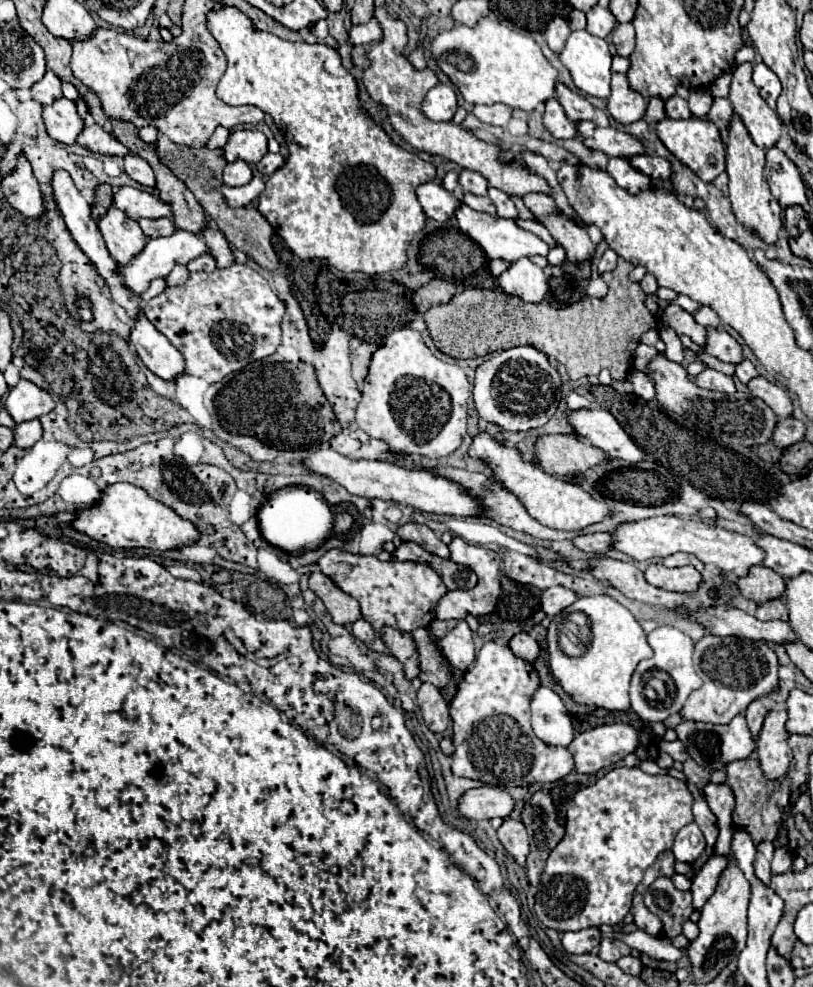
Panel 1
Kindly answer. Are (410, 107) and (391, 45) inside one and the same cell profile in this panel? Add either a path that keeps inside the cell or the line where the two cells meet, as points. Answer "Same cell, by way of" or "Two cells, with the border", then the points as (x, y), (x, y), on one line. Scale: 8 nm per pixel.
Same cell, by way of (398, 76)

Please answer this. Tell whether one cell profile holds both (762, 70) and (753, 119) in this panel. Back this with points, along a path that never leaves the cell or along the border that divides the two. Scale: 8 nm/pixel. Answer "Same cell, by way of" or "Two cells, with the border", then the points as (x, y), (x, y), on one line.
Two cells, with the border (754, 65), (754, 84), (758, 87), (764, 102), (772, 110), (775, 110)

